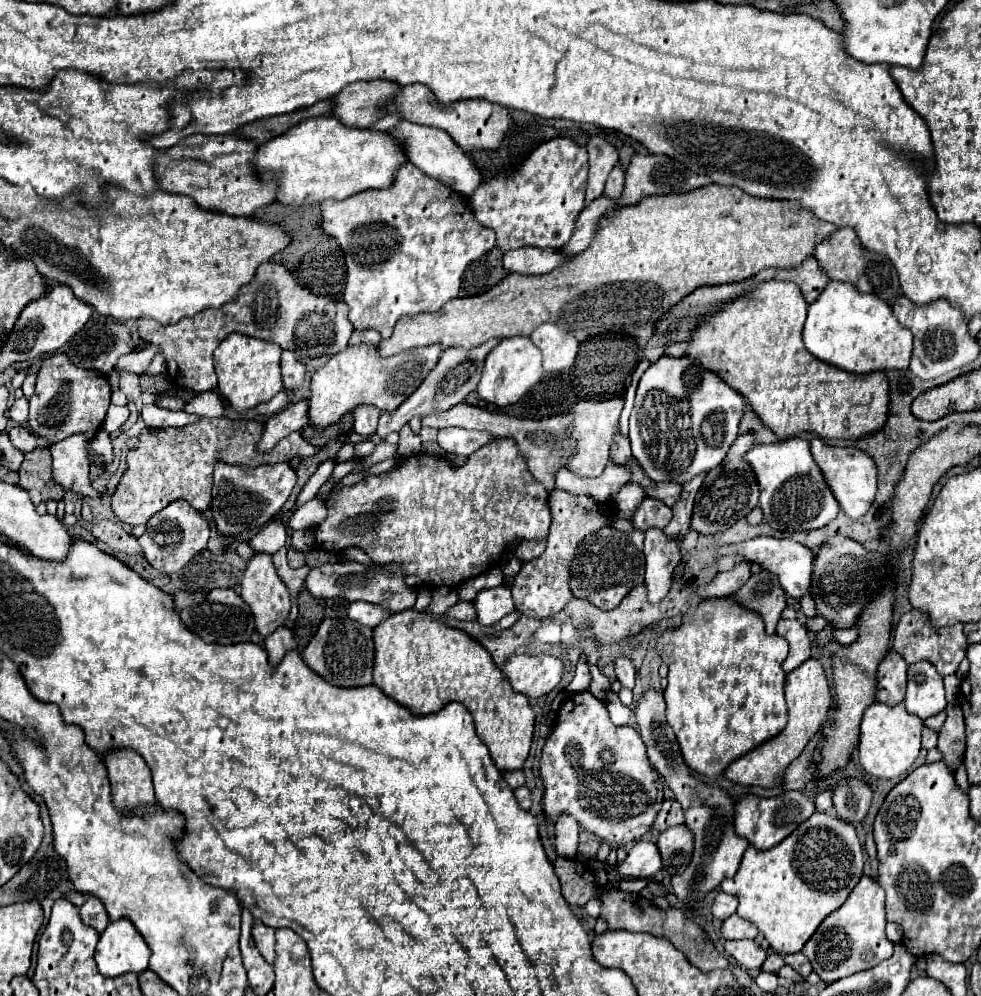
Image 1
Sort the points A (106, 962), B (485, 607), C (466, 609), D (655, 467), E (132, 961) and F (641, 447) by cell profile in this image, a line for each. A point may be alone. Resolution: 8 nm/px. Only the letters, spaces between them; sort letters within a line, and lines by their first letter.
A E
B
C
D F

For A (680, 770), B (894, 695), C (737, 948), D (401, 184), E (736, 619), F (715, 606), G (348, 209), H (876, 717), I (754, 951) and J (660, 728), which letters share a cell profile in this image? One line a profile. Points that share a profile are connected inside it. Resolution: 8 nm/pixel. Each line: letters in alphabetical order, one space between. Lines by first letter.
A J
B
C I
D G
E F
H

